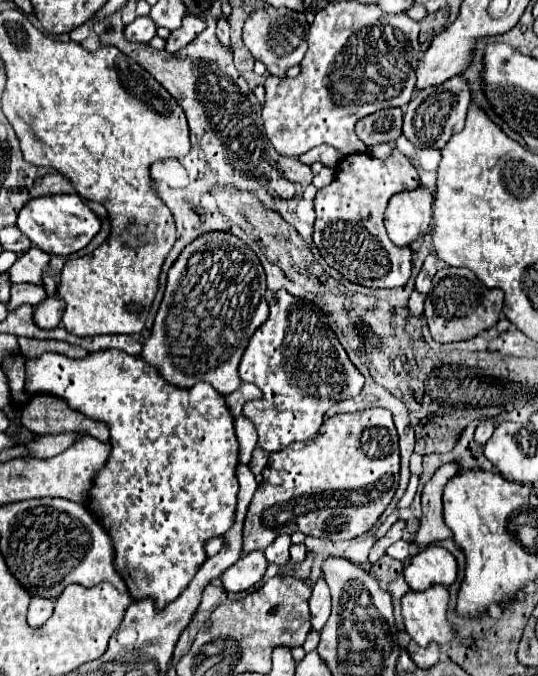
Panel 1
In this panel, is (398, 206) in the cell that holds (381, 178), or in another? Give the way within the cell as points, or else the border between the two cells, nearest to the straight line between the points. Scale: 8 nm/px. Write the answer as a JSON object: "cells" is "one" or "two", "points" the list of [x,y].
{"cells":"two","points":[[410,248],[397,247],[391,241],[384,224],[384,214],[393,195],[418,189],[421,186]]}

